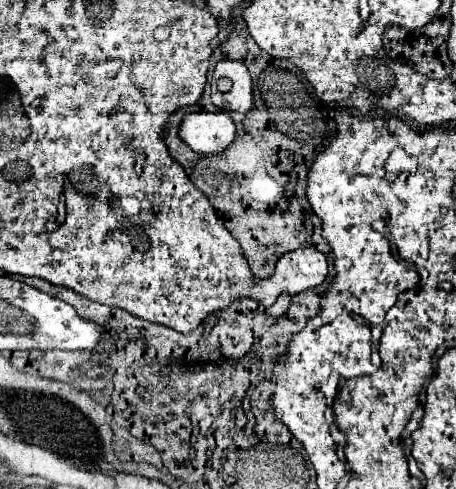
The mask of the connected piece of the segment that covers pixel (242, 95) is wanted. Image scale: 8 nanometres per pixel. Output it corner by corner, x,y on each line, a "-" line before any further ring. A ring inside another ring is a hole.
220,60
212,72
212,102
220,110
248,112
252,108
252,78
240,60

